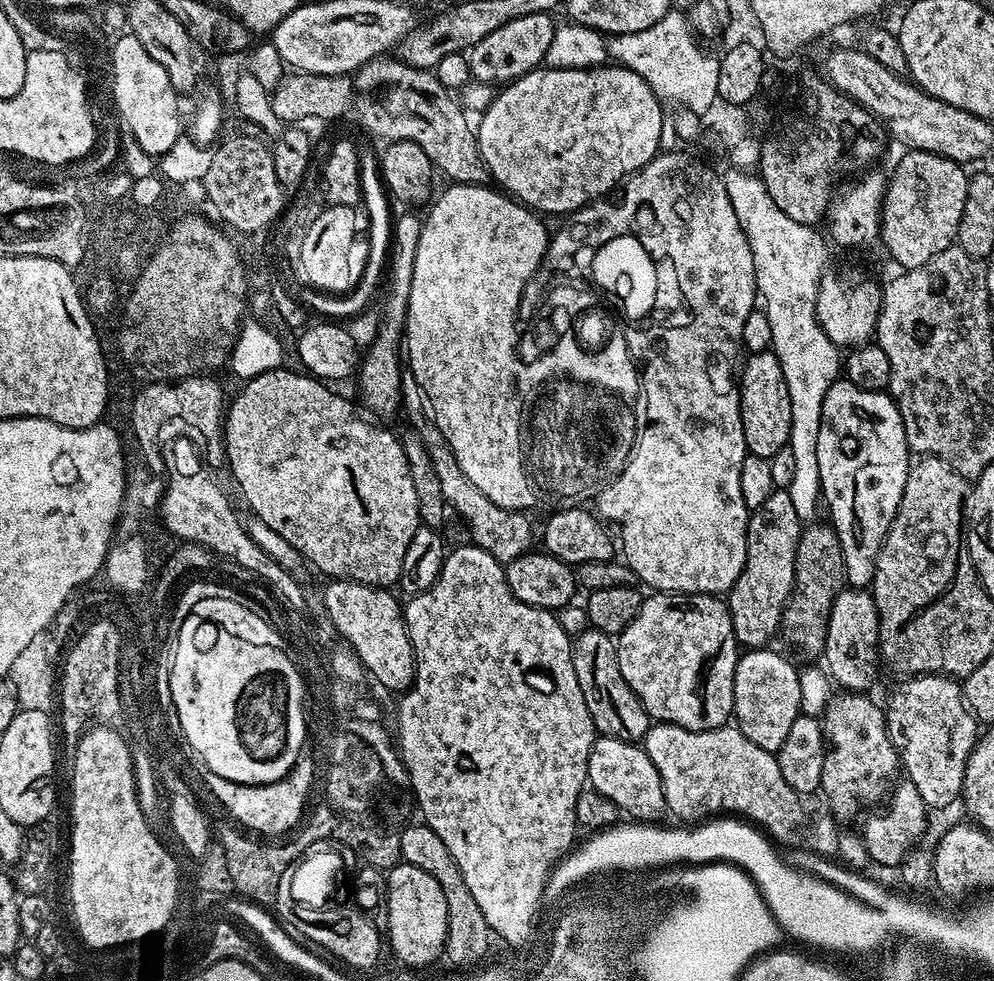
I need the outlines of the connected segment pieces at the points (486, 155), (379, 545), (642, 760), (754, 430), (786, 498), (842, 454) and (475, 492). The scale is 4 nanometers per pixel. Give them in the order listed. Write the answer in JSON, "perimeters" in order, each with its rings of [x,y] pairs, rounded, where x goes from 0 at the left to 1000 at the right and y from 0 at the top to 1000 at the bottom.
{"perimeters":[[[[544,67],[500,93],[493,109],[482,119],[483,130],[481,126],[478,136],[492,180],[500,183],[498,187],[510,199],[543,218],[572,218],[611,201],[616,191],[628,188],[662,158],[668,128],[670,133],[666,103],[656,95],[650,83],[638,75],[638,71],[612,68]]],[[[279,377],[265,380],[256,384],[244,392],[245,397],[237,404],[237,409],[230,411],[223,433],[223,461],[229,464],[229,477],[241,496],[247,513],[254,517],[254,522],[274,542],[279,542],[296,562],[302,567],[307,567],[322,583],[327,583],[327,588],[339,591],[355,591],[361,595],[370,595],[374,599],[393,600],[401,592],[404,585],[404,569],[408,569],[408,561],[412,561],[412,548],[425,536],[421,524],[421,504],[416,504],[416,487],[412,483],[412,474],[408,463],[402,454],[403,445],[365,428],[354,417],[354,412],[346,404],[333,400],[327,388],[318,386],[313,381],[305,378],[286,379]]],[[[601,749],[592,774],[592,799],[602,809],[610,809],[637,837],[660,838],[665,835],[664,831],[669,831],[666,793],[662,793],[658,777],[654,777],[643,757]]],[[[770,357],[761,359],[748,371],[748,380],[743,380],[744,421],[746,438],[751,442],[751,455],[754,462],[776,469],[783,459],[793,456],[797,423],[795,422],[795,398],[791,393],[791,384],[787,382],[787,373],[780,359]]],[[[792,499],[777,502],[767,516],[756,519],[751,577],[730,608],[741,657],[753,663],[767,661],[780,644],[782,647],[786,643],[785,632],[799,597],[799,573],[806,541],[807,532]]],[[[852,385],[841,386],[835,393],[835,398],[831,398],[831,406],[827,410],[827,430],[823,438],[823,483],[825,484],[825,501],[828,513],[831,515],[831,522],[833,518],[834,524],[837,525],[835,533],[841,539],[845,556],[847,557],[849,590],[858,600],[872,600],[877,594],[881,584],[881,566],[884,565],[887,552],[899,532],[899,524],[903,520],[903,512],[907,512],[907,499],[911,499],[911,487],[915,476],[913,465],[915,466],[915,458],[911,451],[911,438],[907,434],[907,422],[897,408],[896,403],[892,399],[876,400],[875,398],[867,398],[863,393],[859,393]]],[[[407,378],[403,382],[402,410],[404,424],[410,427],[409,435],[419,440],[421,446],[425,446],[425,455],[429,455],[433,463],[433,473],[437,475],[437,483],[441,483],[441,492],[445,494],[445,504],[449,512],[453,512],[453,516],[457,516],[459,523],[467,529],[471,543],[475,545],[475,554],[480,559],[489,561],[489,565],[493,565],[502,575],[508,577],[517,569],[526,567],[536,558],[535,534],[530,530],[530,525],[527,522],[497,516],[497,512],[493,512],[493,508],[489,508],[489,504],[485,504],[485,499],[481,499],[481,495],[477,495],[477,491],[473,491],[473,487],[465,483],[465,475],[461,475],[457,459],[453,459],[449,446],[445,446],[445,438],[441,438],[437,430],[435,418],[431,415],[431,407],[414,379]]]]}

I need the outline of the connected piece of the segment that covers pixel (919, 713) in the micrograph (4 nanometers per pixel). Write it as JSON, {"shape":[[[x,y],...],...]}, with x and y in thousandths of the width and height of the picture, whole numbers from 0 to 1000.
{"shape":[[[935,687],[915,689],[906,694],[893,709],[889,739],[905,771],[912,798],[924,804],[928,818],[935,825],[954,824],[961,815],[963,819],[967,814],[972,777],[984,753],[979,723],[972,717],[967,698],[959,690]]]}

